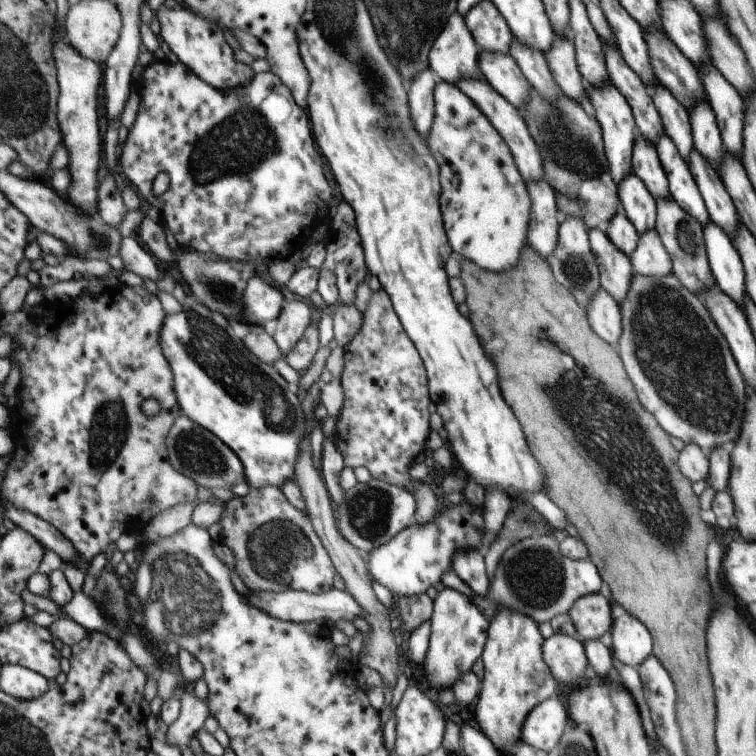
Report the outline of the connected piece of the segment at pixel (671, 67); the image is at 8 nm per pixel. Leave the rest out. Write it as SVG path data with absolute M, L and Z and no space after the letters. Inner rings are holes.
M647 27L642 30L646 42L647 54L654 76L687 110L697 102L705 99L704 90L697 78L694 66L683 53L669 40L659 27Z

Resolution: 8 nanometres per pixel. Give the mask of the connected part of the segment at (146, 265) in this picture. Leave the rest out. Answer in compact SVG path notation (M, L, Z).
M131 235L125 237L122 243L122 249L119 256L124 264L125 269L134 272L143 279L160 281L165 274L159 266L154 255L137 242L137 239Z

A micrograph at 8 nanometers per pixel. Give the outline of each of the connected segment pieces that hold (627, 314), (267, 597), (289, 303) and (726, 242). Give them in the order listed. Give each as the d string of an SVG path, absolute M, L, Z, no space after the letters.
M671 272L657 278L633 273L629 281L629 288L624 294L623 300L620 300L618 309L620 310L622 331L615 344L617 353L619 358L622 359L623 368L627 370L627 374L631 374L631 382L635 382L635 390L639 390L639 402L643 402L643 406L647 406L647 410L651 410L651 414L655 414L655 418L659 418L659 426L667 434L671 434L672 437L675 436L675 438L682 440L685 445L687 443L695 443L705 452L709 452L713 448L718 448L722 444L727 444L727 442L735 442L741 433L741 426L745 418L745 402L748 386L745 380L741 380L742 374L739 374L740 370L737 370L738 365L735 362L734 355L731 354L725 335L718 329L713 316L706 309L706 305L701 301L697 293L684 287Z
M332 588L331 590L328 590L327 592L319 593L319 594L308 593L307 591L296 591L296 590L293 590L293 589L287 589L287 590L284 590L283 592L281 592L281 593L272 593L272 592L269 592L269 591L251 591L250 590L246 594L246 596L244 596L244 595L241 595L241 596L243 596L243 598L246 598L246 601L248 603L250 603L251 605L253 605L255 608L259 608L261 611L266 612L268 615L270 615L274 619L279 619L280 621L285 621L285 622L290 622L290 623L306 623L306 622L309 622L309 621L319 622L322 619L328 619L328 620L331 620L331 621L335 621L337 619L345 619L346 621L347 620L352 621L352 619L355 618L355 617L361 617L362 618L362 608L358 604L356 604L356 602L354 601L354 598L351 598L351 595L345 590L340 591L340 590Z
M290 296L283 302L283 310L276 318L272 335L282 356L285 356L311 324L313 315L310 309L308 302L303 298Z
M709 219L705 224L704 227L702 227L702 235L703 235L703 242L704 242L704 247L705 247L705 252L706 252L706 257L707 257L707 262L713 277L713 280L715 282L715 286L723 291L723 294L726 294L728 297L731 297L731 300L733 302L736 302L741 306L742 310L744 311L744 307L742 307L742 296L745 295L745 285L744 285L744 272L742 269L742 264L738 255L738 252L734 249L734 246L732 245L731 238L727 236L726 232L723 232L719 226L717 226L711 219Z

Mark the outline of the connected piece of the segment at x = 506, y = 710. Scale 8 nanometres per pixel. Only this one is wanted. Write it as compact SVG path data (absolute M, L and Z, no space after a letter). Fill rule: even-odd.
M498 605L487 628L487 642L483 644L484 666L482 689L476 698L474 717L480 731L503 754L521 738L521 728L530 710L542 700L553 697L557 684L551 678L542 659L545 640L539 635L538 625L527 615Z

